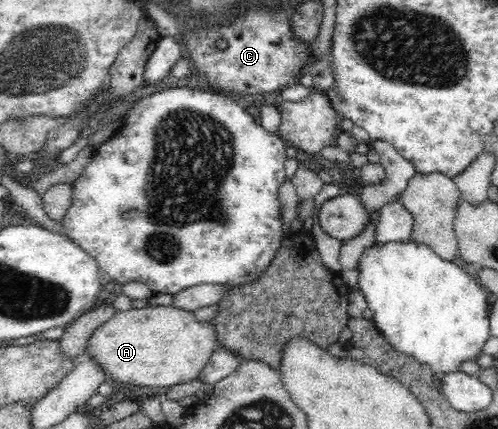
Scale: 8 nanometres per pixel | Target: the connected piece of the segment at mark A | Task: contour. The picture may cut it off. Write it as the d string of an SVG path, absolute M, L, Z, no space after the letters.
M154 305L117 311L109 321L105 321L101 327L93 331L88 341L87 353L99 364L101 372L111 375L115 382L164 391L172 385L185 383L199 376L216 347L216 331L211 323L201 323L190 311L173 305Z

